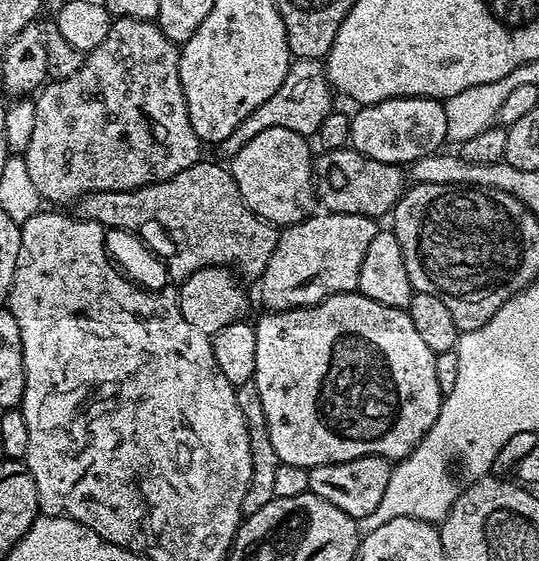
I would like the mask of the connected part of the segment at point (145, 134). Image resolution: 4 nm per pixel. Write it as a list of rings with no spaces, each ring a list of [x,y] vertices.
[[[116,18],[110,32],[106,32],[106,40],[98,44],[98,48],[87,51],[82,68],[74,72],[74,76],[66,76],[66,80],[52,80],[35,95],[36,104],[34,132],[31,133],[29,147],[23,152],[26,168],[30,171],[30,180],[34,188],[38,188],[41,199],[48,202],[75,203],[76,199],[94,192],[122,192],[123,190],[137,190],[155,182],[164,182],[170,176],[178,176],[195,162],[201,161],[202,143],[194,132],[194,124],[190,124],[190,112],[186,108],[186,96],[182,92],[180,79],[180,51],[181,47],[168,39],[155,21],[146,18]]]

